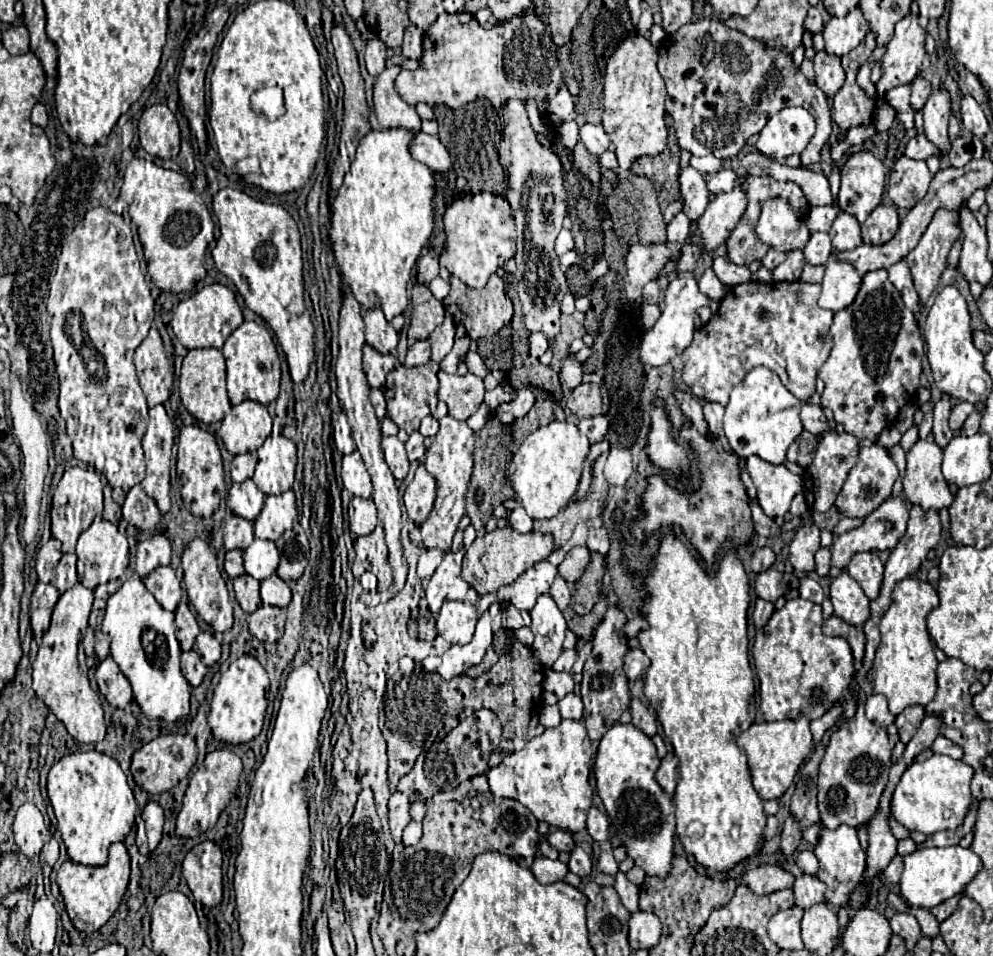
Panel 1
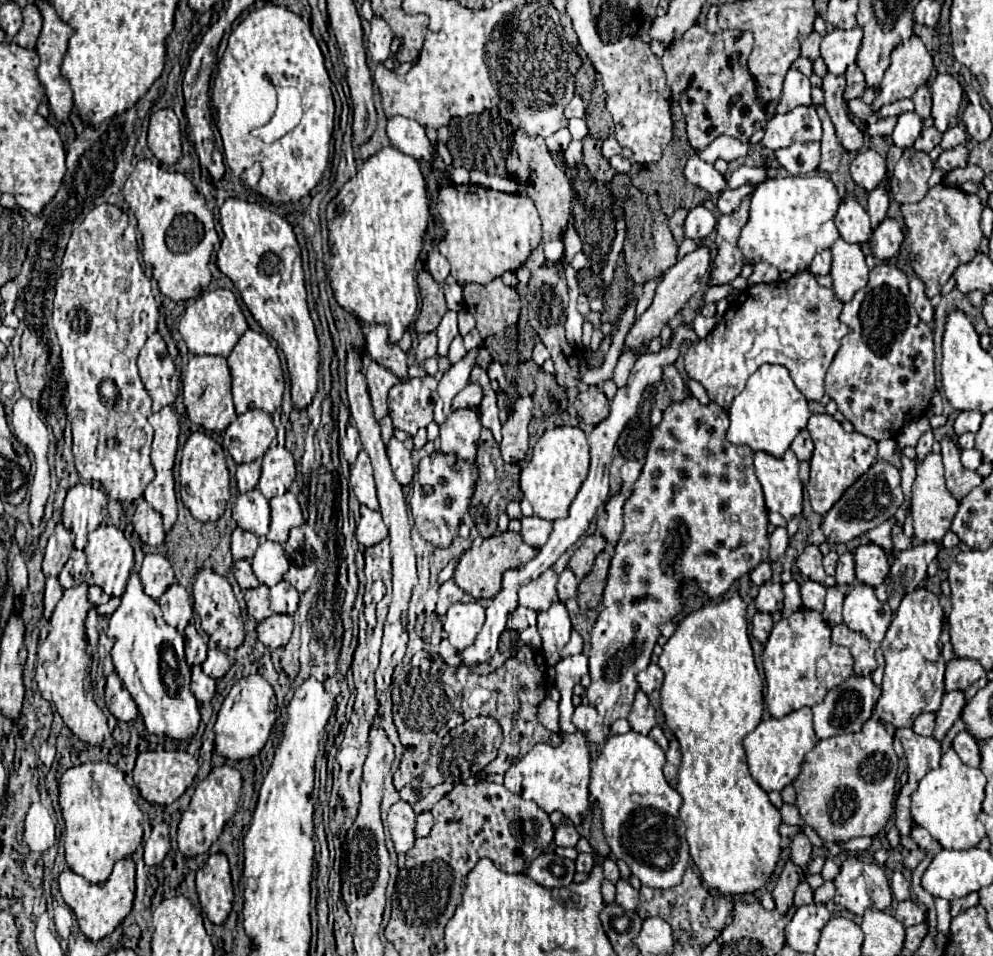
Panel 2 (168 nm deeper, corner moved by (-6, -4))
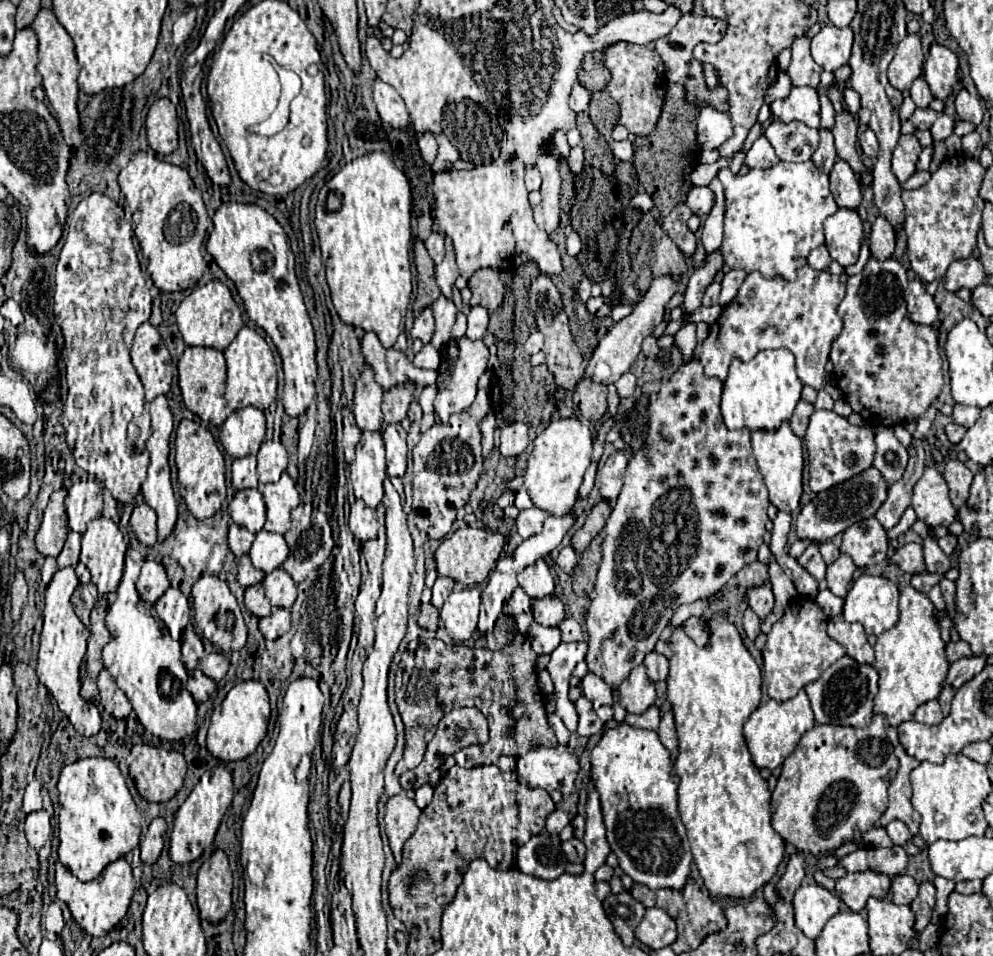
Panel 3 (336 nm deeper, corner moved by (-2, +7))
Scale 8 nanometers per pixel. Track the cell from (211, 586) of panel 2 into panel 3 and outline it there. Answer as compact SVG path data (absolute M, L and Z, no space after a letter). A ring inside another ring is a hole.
M202 574L192 586L192 606L196 626L200 628L202 636L214 644L214 648L222 652L234 652L246 644L246 624L240 606L224 580L214 574Z

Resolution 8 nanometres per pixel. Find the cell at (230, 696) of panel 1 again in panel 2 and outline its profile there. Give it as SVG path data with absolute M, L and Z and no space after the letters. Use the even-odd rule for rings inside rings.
M248 675L242 677L228 697L224 699L218 719L214 725L214 749L218 755L230 759L230 761L242 761L258 755L262 747L266 745L270 731L276 723L276 713L274 713L276 701L274 701L274 689L272 685L262 677L262 675Z

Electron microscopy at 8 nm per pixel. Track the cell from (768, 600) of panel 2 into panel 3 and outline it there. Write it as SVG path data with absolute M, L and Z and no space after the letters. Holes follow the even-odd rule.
M766 580L766 584L760 584L758 588L750 588L746 594L748 594L748 606L760 618L764 618L772 610L772 606L774 606L774 594L772 594L772 586L770 586L768 580Z

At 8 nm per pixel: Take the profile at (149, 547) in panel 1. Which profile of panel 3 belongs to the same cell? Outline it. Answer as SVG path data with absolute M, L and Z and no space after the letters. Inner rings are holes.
M146 558L142 562L142 572L140 572L140 578L136 582L136 588L138 588L138 594L148 600L148 602L156 602L164 592L166 588L170 586L170 580L166 576L166 570L160 562L156 560L150 560Z

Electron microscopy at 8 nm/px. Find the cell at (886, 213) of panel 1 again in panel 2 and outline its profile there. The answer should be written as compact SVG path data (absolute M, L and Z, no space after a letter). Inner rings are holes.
M886 217L872 233L870 237L870 249L872 253L880 259L880 261L886 261L886 259L892 259L898 255L900 251L900 245L902 245L902 239L904 239L904 233L902 233L902 227Z

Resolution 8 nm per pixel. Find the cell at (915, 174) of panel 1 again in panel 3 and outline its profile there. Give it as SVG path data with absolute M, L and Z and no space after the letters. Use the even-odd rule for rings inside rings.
M900 136L894 152L892 152L892 172L900 184L904 184L910 176L916 174L916 162L922 152L916 136Z

